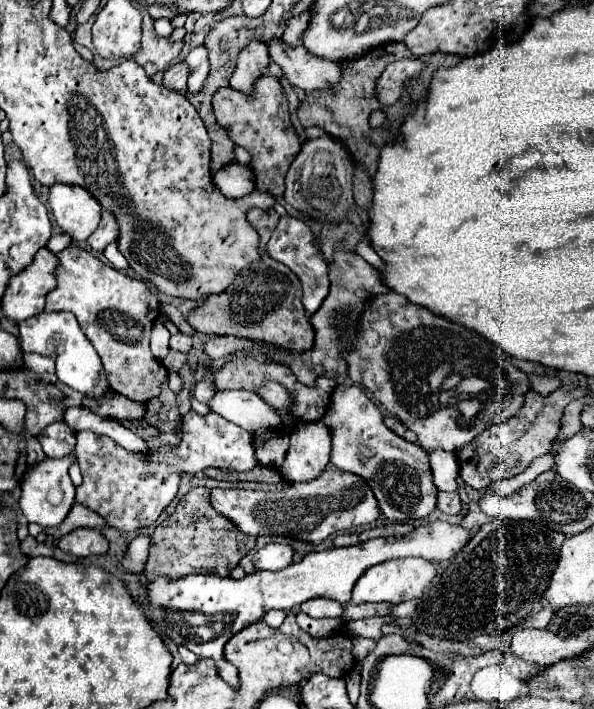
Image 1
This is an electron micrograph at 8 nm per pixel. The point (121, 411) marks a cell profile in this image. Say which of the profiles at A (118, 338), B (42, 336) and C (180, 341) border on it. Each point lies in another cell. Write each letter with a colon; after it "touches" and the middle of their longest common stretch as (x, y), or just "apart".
A: touches (127, 397)
B: touches (101, 398)
C: apart

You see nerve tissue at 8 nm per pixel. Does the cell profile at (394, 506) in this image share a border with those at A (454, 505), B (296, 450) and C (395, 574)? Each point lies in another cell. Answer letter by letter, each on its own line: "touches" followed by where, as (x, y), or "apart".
A: touches (436, 498)
B: touches (330, 438)
C: apart

